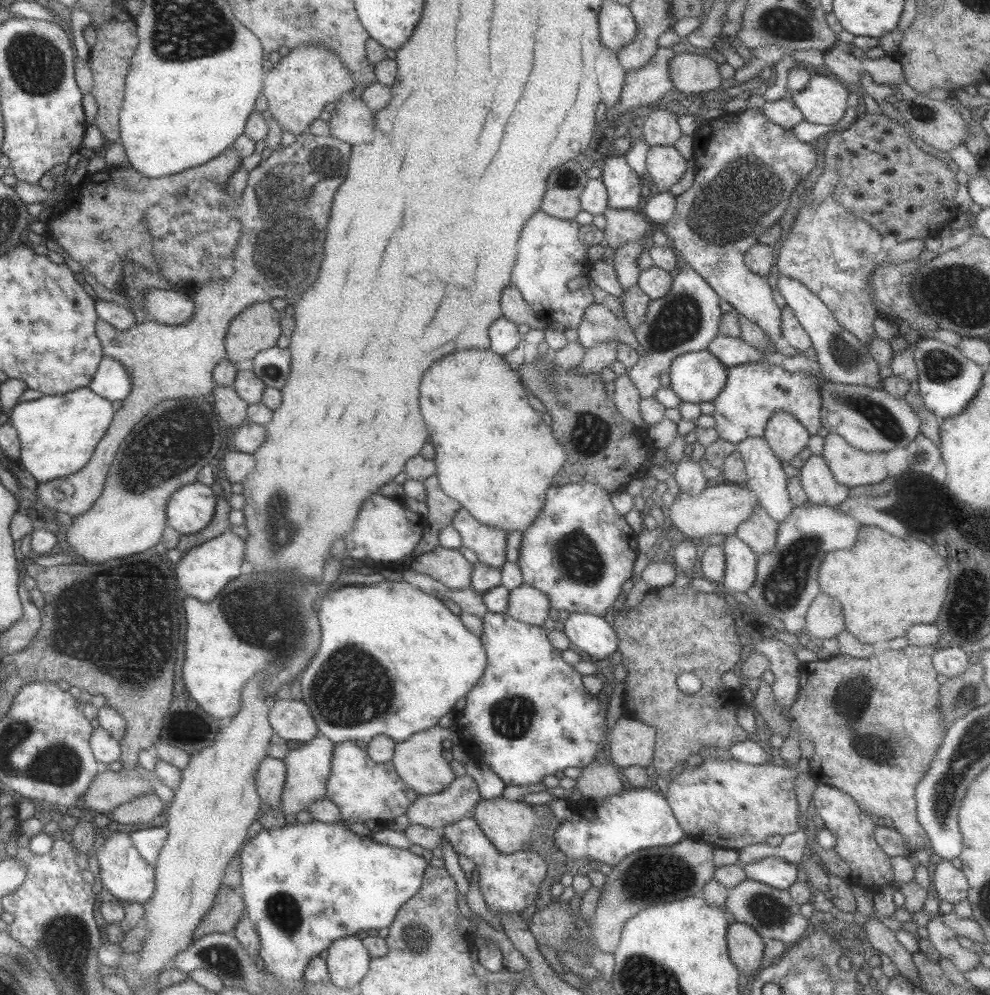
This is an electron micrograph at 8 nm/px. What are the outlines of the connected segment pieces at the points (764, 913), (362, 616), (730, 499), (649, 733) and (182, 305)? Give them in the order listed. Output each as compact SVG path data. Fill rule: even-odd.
M750 879L744 880L738 886L730 889L724 904L724 908L734 914L736 921L748 924L748 926L752 925L763 939L781 940L787 946L803 940L809 927L809 919L802 915L800 906L801 904L792 899L789 890L768 887Z
M386 580L386 582L378 582L378 584L344 586L340 590L330 590L322 600L322 612L318 612L318 614L320 614L320 626L322 626L322 644L320 644L316 656L312 658L312 662L308 664L308 668L302 672L302 700L311 710L319 728L319 735L326 736L326 739L334 744L357 740L370 743L376 735L386 735L396 743L400 743L411 738L415 732L438 725L440 718L454 709L454 704L460 698L467 696L469 690L472 690L487 665L486 649L481 638L468 630L461 618L454 614L443 600L404 580L396 582Z
M721 484L706 487L702 493L691 495L682 490L668 507L668 518L688 539L707 538L710 534L734 535L737 526L746 520L758 503L754 492L741 484Z
M623 714L608 732L610 758L617 767L653 765L657 730L654 726Z
M150 288L144 301L146 318L164 325L186 324L194 314L193 296L181 291Z

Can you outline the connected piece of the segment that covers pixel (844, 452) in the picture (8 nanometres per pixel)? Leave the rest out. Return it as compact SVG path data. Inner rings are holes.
M828 433L824 437L823 457L830 467L833 477L844 486L857 487L864 485L875 485L881 483L889 476L886 466L887 453L866 452L852 446L843 436L836 433Z

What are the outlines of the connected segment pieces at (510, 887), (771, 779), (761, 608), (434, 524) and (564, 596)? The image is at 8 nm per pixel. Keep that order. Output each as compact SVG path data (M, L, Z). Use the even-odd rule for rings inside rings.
M472 815L448 824L440 832L459 853L471 858L478 866L480 890L494 915L500 916L505 912L521 913L535 904L540 884L547 874L546 862L542 860L542 856L538 856L534 851L518 851L512 854L498 852Z
M704 759L696 768L683 766L672 775L665 800L669 803L673 816L687 836L707 842L714 847L742 850L751 844L766 843L770 836L792 834L800 829L800 813L795 792L795 780L800 772L794 766L766 764L746 764L740 760L728 761Z
M796 506L791 513L779 522L776 546L768 554L757 558L756 578L752 586L744 593L742 602L753 602L752 616L764 621L765 614L784 622L789 633L802 636L805 630L806 613L815 596L821 592L819 568L828 552L848 550L856 544L860 524L845 511L836 511L833 507Z
M437 474L429 476L424 482L427 497L425 503L429 508L427 525L423 538L414 549L414 556L420 556L424 552L434 550L439 547L439 533L448 525L453 524L453 518L457 510L460 510L461 504L450 498L439 485Z
M576 482L576 483L565 483L564 485L548 487L546 490L546 498L544 506L540 511L540 514L532 521L532 524L528 526L526 530L523 530L523 539L520 548L519 559L517 565L521 568L523 574L524 584L533 586L538 590L541 590L548 598L552 608L556 610L568 610L570 613L588 613L597 614L603 616L608 612L608 608L612 607L618 595L622 592L622 584L632 577L632 571L636 557L638 556L638 535L628 525L628 522L624 518L625 515L620 514L612 504L611 493L604 490L602 486L594 484L592 482Z

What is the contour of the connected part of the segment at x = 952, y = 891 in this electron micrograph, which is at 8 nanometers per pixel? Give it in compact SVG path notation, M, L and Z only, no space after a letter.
M941 861L933 870L934 888L939 900L956 904L968 898L969 883L962 869L952 865L951 861Z

